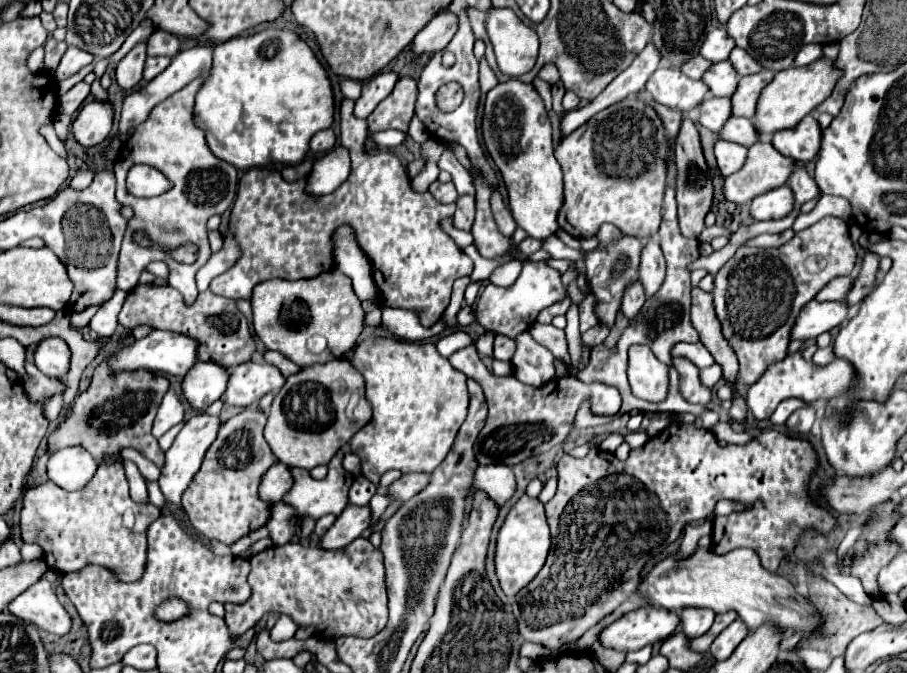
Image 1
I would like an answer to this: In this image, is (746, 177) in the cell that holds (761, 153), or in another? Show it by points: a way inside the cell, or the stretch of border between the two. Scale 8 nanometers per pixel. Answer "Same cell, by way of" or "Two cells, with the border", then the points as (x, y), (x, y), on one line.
Same cell, by way of (754, 165)

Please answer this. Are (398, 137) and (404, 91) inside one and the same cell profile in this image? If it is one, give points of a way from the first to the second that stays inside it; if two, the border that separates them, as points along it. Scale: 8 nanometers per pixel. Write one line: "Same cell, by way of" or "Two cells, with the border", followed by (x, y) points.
Two cells, with the border (378, 150), (378, 143), (374, 141), (373, 138), (373, 136), (377, 132), (395, 129), (407, 133)

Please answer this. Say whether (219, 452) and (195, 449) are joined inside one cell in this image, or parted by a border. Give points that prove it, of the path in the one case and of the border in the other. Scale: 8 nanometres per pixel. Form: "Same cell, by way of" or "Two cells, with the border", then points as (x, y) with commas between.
Two cells, with the border (181, 507), (183, 494), (194, 480), (194, 477), (198, 475), (207, 450), (216, 440), (222, 422)

